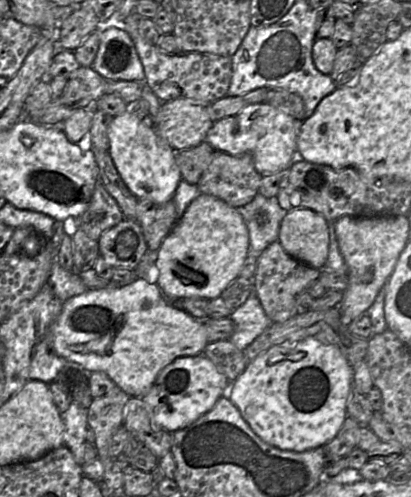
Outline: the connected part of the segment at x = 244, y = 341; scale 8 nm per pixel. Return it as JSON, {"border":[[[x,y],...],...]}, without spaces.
{"border":[[[254,290],[229,318],[234,322],[234,331],[228,340],[242,351],[274,323],[265,314]]]}

